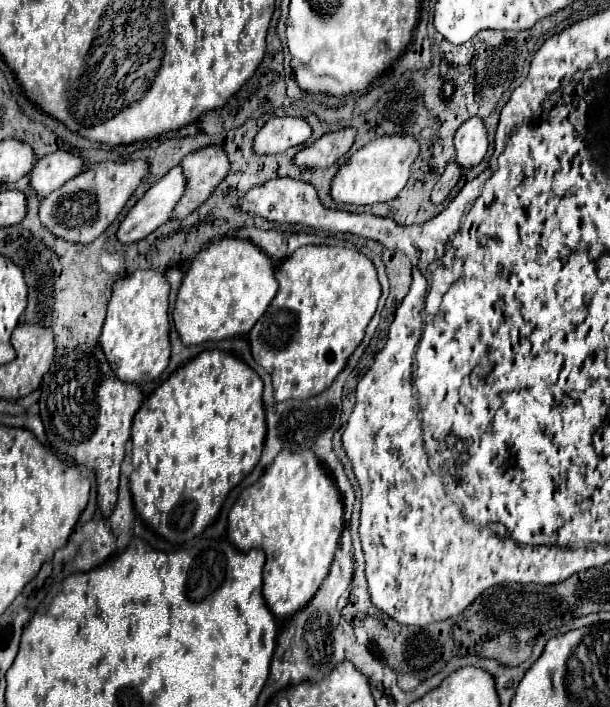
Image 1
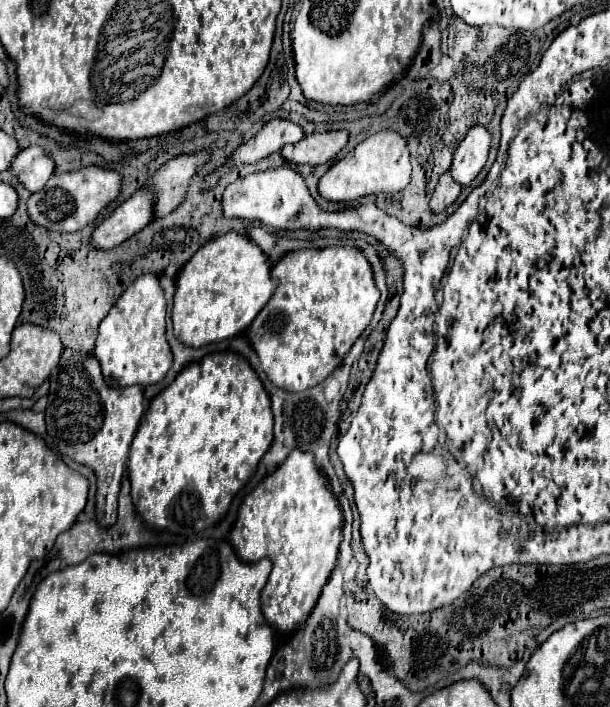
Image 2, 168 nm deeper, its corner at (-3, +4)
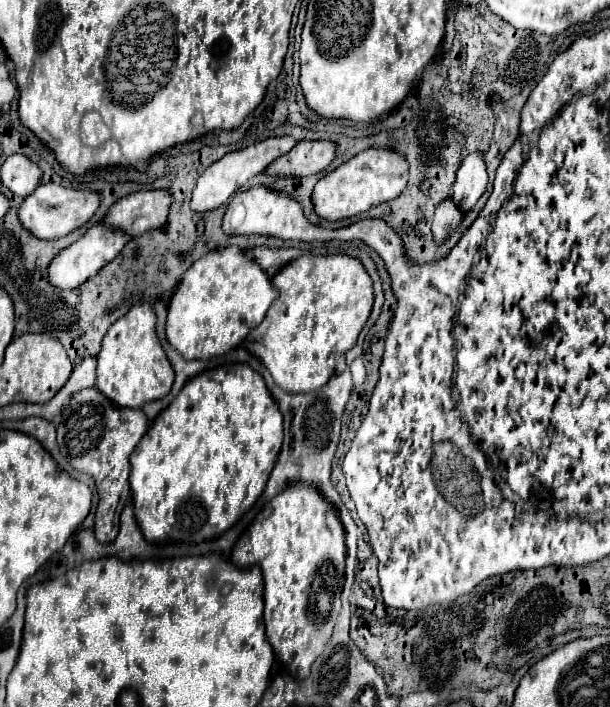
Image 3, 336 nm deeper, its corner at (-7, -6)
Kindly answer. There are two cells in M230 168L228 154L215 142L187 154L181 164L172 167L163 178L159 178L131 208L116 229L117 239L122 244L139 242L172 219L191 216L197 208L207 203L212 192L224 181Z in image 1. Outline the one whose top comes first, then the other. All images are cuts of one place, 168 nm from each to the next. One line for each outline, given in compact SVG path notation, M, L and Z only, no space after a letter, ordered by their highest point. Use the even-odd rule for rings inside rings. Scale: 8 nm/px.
M215 142L187 154L179 165L188 179L188 185L173 219L191 216L197 208L206 204L231 168L228 154Z
M180 165L172 167L170 172L163 178L159 178L127 213L124 220L119 224L119 228L116 229L117 239L122 244L139 242L160 226L172 221L175 209L179 207L180 200L183 199L184 193L187 192L187 185L188 179Z

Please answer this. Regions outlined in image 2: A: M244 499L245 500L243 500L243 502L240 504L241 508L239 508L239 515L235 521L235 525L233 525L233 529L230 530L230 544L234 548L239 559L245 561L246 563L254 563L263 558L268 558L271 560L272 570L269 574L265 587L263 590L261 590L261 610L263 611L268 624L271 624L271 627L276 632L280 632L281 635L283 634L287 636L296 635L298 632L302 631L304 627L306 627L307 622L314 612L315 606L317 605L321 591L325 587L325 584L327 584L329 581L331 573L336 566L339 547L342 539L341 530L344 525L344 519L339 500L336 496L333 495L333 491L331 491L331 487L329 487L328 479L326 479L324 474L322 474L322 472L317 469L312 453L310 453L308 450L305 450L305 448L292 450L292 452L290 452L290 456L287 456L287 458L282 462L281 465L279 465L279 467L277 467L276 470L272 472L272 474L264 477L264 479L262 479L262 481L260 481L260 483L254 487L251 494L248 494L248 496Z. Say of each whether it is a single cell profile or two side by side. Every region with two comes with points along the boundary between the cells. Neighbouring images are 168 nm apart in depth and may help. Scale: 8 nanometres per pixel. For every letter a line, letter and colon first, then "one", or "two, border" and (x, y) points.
A: one

